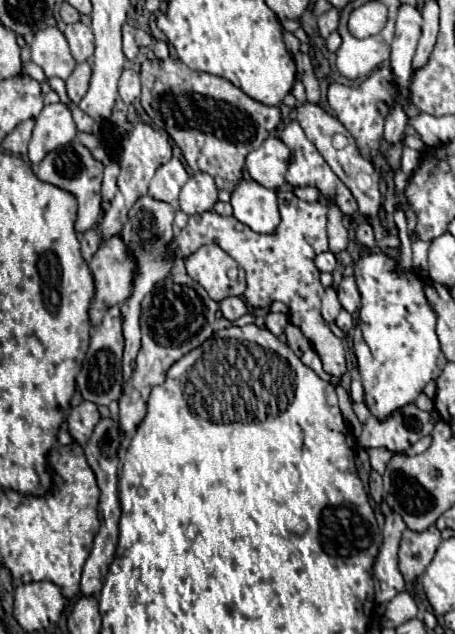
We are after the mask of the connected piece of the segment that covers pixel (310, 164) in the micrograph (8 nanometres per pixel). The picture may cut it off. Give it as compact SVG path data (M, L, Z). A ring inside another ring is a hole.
M289 121L285 125L281 133L281 141L291 151L291 161L287 169L287 183L291 187L313 185L325 197L337 195L337 203L341 205L347 201L347 187L339 181L339 177L331 171L327 161L319 155L313 143L305 137L297 121Z

